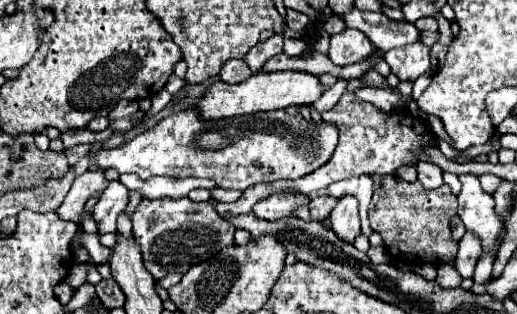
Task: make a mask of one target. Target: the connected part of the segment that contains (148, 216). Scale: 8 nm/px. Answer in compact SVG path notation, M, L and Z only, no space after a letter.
M142 198L142 202L136 206L136 212L132 214L132 226L134 240L140 244L144 256L144 266L154 276L154 280L160 280L170 272L186 274L192 266L220 254L228 246L234 246L236 232L236 228L220 218L208 202L196 204L188 198Z

